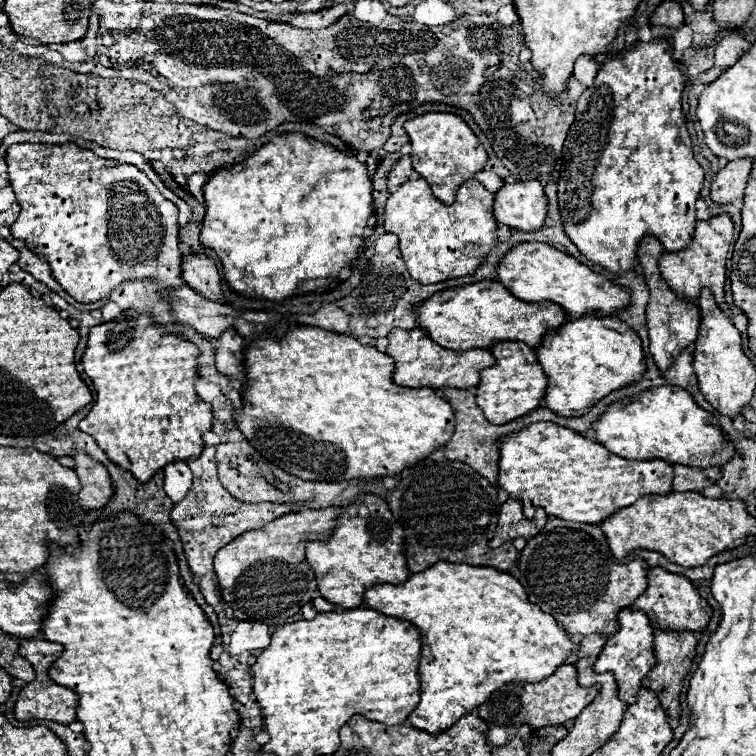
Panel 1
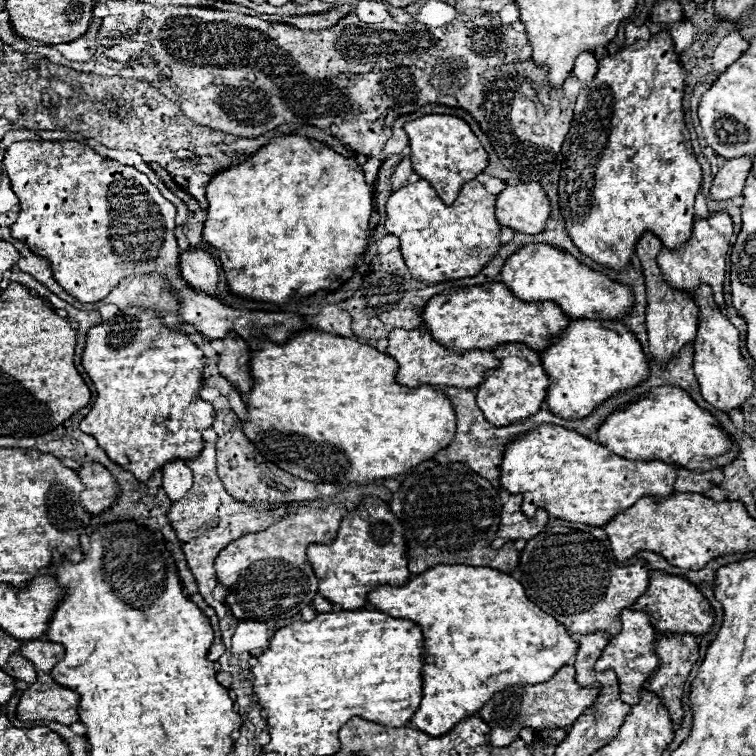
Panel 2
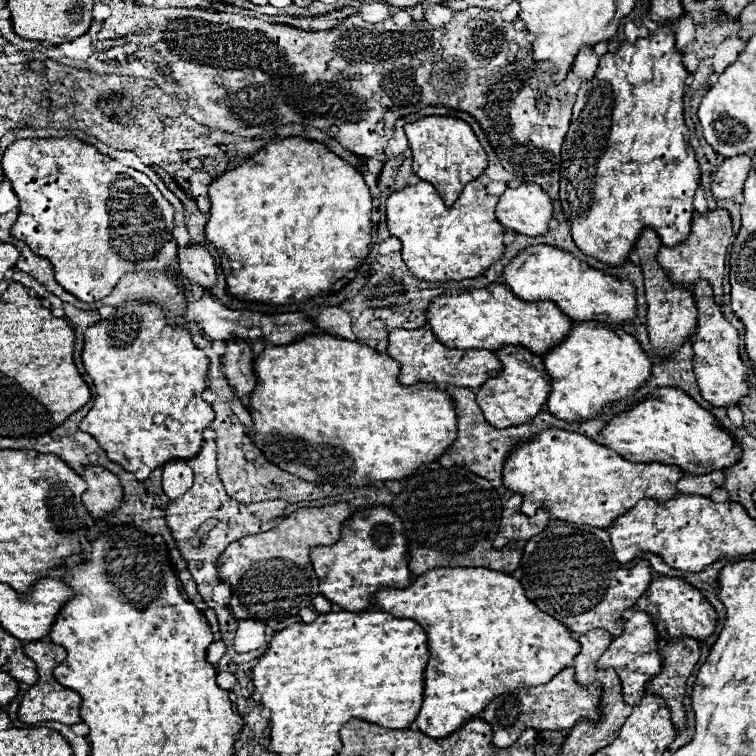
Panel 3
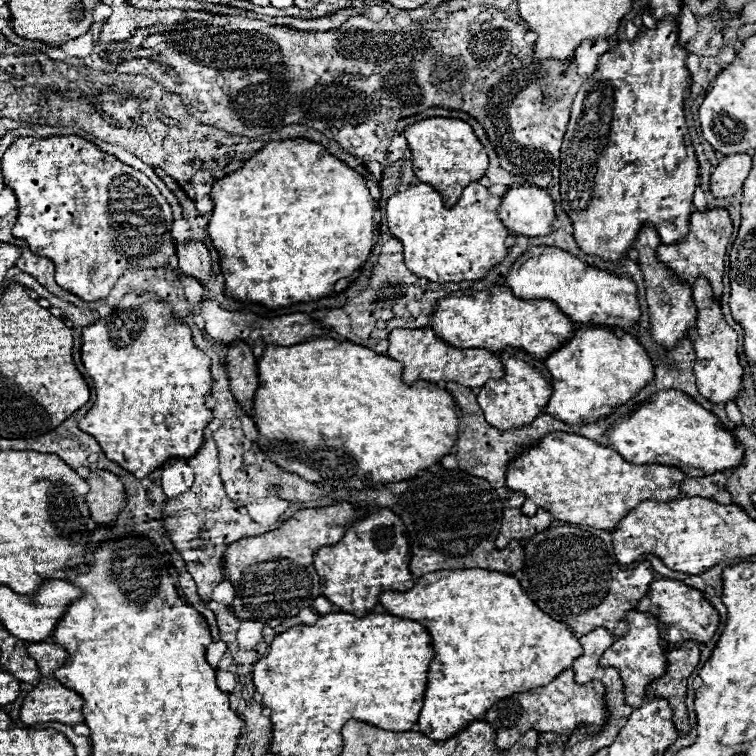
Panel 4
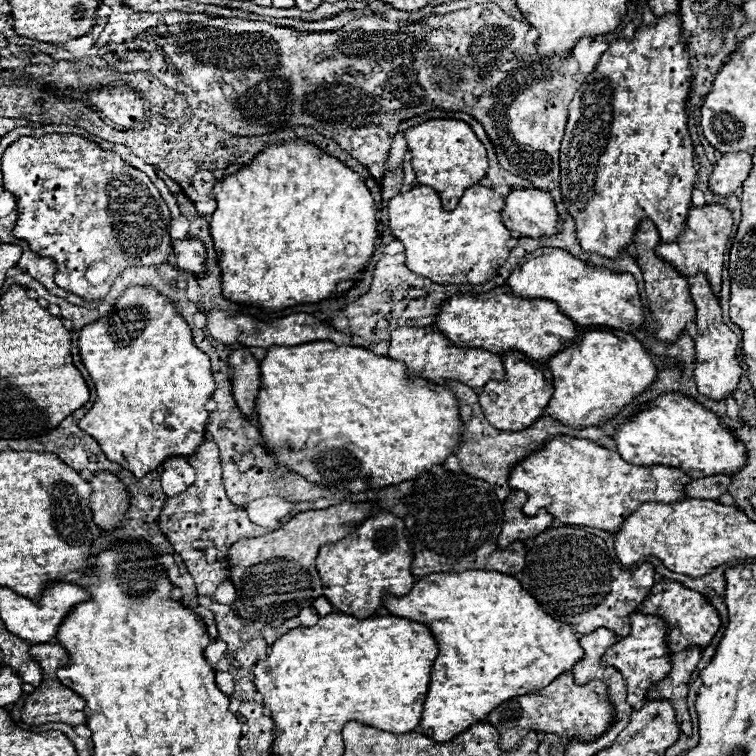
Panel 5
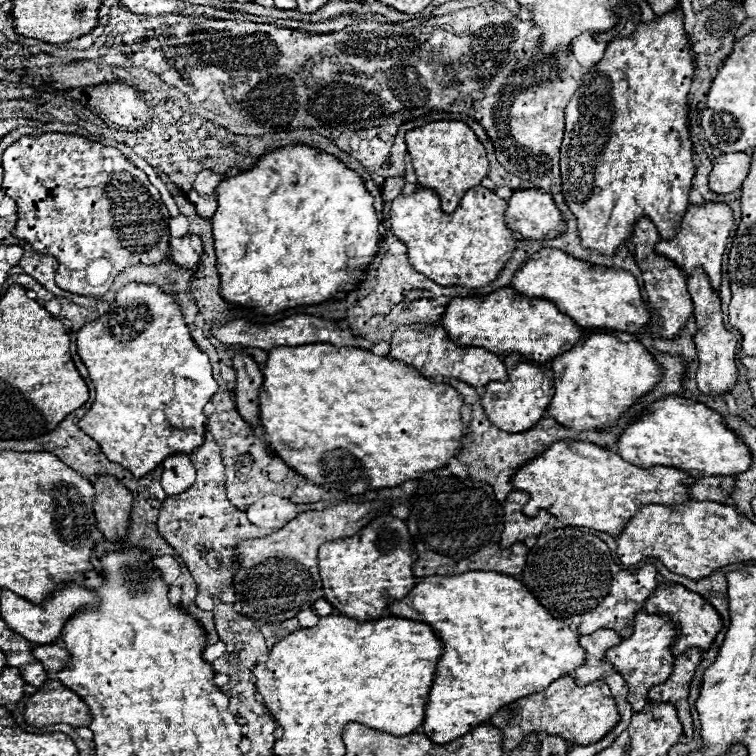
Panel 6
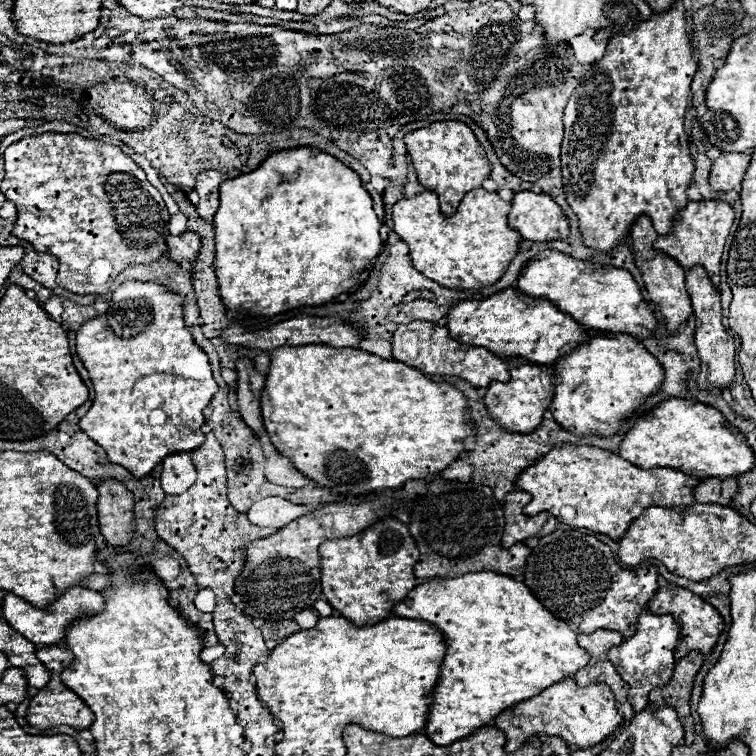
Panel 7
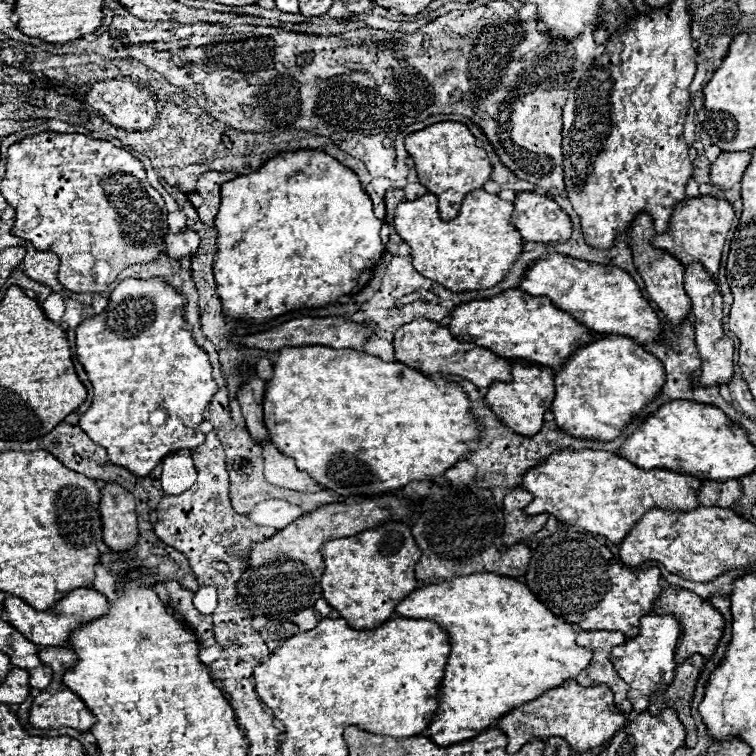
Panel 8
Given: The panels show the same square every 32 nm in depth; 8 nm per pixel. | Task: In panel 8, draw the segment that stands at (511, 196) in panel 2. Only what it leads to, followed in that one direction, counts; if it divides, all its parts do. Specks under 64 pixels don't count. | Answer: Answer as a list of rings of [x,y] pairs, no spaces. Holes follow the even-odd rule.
[[[534,192],[516,194],[510,222],[528,242],[566,242],[572,234],[570,216],[552,198]]]

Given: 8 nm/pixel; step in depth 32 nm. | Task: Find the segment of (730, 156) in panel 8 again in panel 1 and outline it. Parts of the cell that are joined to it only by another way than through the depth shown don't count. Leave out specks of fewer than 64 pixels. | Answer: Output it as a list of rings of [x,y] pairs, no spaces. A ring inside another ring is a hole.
[[[748,158],[728,162],[714,178],[710,198],[716,204],[732,204],[732,202],[740,200],[744,196],[750,170],[752,170],[752,160],[748,160]]]

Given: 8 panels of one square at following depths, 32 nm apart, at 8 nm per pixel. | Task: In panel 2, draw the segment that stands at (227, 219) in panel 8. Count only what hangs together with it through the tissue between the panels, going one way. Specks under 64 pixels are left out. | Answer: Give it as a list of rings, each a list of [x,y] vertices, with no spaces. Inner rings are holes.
[[[288,134],[288,136],[278,136],[272,138],[274,144],[266,144],[262,146],[254,156],[250,156],[246,162],[232,166],[228,170],[218,172],[206,186],[206,198],[208,198],[208,218],[204,222],[204,230],[202,230],[202,240],[216,248],[218,258],[222,262],[222,270],[226,274],[228,286],[234,294],[244,296],[244,298],[252,298],[252,300],[264,300],[264,302],[278,302],[284,304],[288,300],[294,298],[294,294],[300,288],[314,288],[311,292],[315,294],[318,290],[328,290],[330,285],[336,278],[340,278],[340,274],[346,268],[352,268],[356,258],[360,258],[362,254],[366,254],[368,248],[368,220],[372,216],[372,186],[366,182],[364,170],[362,166],[354,160],[354,158],[344,158],[342,154],[334,152],[332,148],[328,148],[326,144],[314,140],[314,138],[306,138],[300,134]]]

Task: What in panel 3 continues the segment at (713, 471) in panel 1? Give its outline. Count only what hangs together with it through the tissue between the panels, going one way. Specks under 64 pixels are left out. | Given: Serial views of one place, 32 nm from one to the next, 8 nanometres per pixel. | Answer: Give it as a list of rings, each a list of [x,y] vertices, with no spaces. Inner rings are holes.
[[[714,470],[710,474],[702,474],[702,476],[694,476],[688,472],[682,472],[684,478],[680,478],[676,482],[676,488],[680,494],[702,494],[702,496],[710,496],[710,492],[714,488],[720,488],[724,484],[724,472],[722,470]]]

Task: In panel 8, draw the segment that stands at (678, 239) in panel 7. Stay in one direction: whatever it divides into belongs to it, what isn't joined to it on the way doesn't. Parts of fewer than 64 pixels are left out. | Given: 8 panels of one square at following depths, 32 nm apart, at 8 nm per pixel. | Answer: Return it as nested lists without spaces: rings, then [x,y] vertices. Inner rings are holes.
[[[700,196],[700,198],[688,198],[680,208],[676,208],[672,216],[672,226],[664,234],[656,234],[654,246],[666,250],[676,260],[680,260],[682,266],[690,266],[692,262],[700,262],[714,282],[718,282],[718,268],[720,268],[720,256],[722,248],[728,236],[728,230],[734,220],[734,210],[726,200]]]

